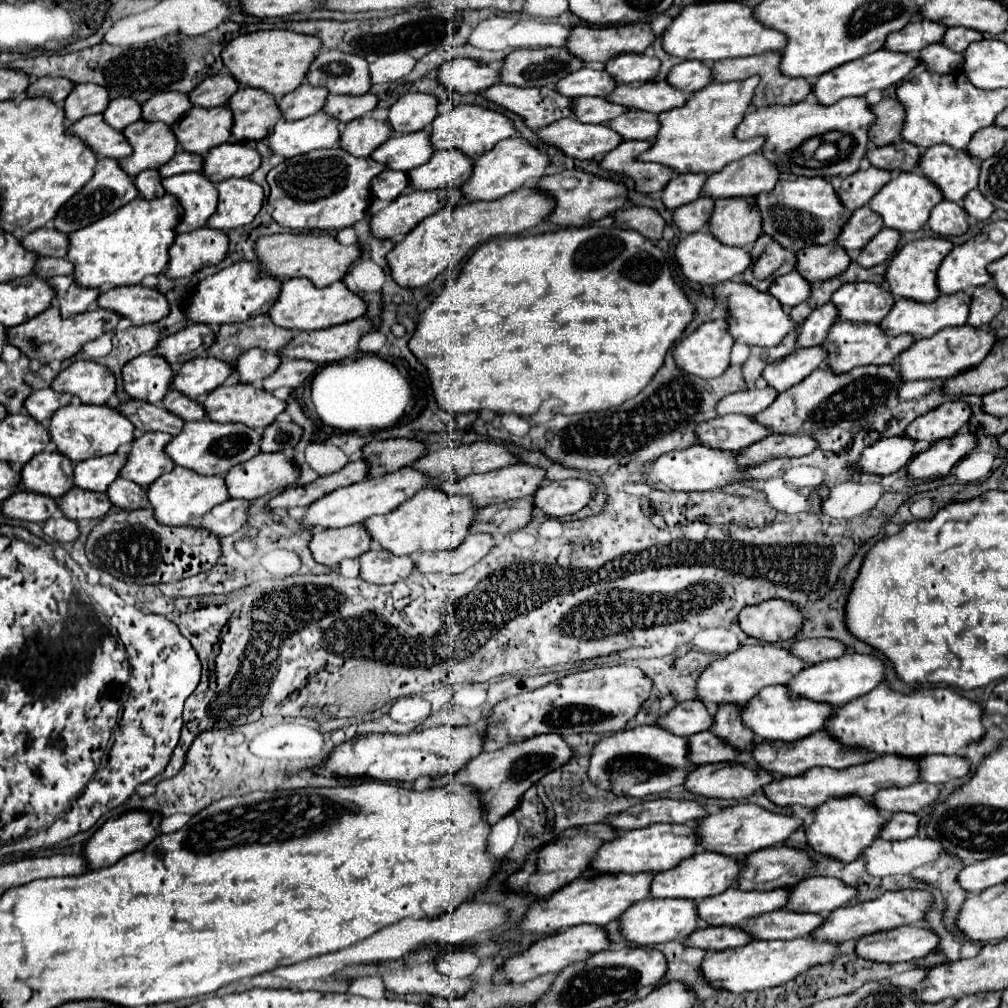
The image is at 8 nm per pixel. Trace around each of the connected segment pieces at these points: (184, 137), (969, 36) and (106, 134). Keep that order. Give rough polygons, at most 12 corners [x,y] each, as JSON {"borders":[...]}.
{"borders":[[[193,106],[171,126],[185,152],[205,156],[231,138],[227,106]],[[947,28],[941,38],[953,52],[983,40],[981,32],[971,28]],[[101,114],[83,116],[67,134],[97,156],[123,160],[133,152]]]}

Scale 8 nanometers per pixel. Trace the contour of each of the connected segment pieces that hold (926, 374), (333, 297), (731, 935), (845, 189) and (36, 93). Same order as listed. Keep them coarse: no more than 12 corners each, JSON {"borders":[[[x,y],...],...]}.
{"borders":[[[955,326],[899,354],[903,380],[951,378],[977,366],[997,336]],[[343,282],[281,284],[267,314],[287,330],[359,318],[365,302]],[[739,926],[695,930],[685,944],[727,950],[753,940]],[[873,166],[843,180],[837,196],[853,212],[865,206],[889,180]],[[39,78],[27,98],[63,104],[73,84],[65,78]]]}

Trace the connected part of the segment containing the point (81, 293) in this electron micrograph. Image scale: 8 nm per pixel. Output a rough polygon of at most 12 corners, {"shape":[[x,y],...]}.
{"shape":[[53,276],[57,306],[65,318],[85,312],[99,296],[77,288],[71,276]]}

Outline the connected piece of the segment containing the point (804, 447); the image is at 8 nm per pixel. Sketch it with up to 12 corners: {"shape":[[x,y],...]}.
{"shape":[[769,434],[737,452],[737,462],[757,466],[773,458],[811,454],[817,442]]}

